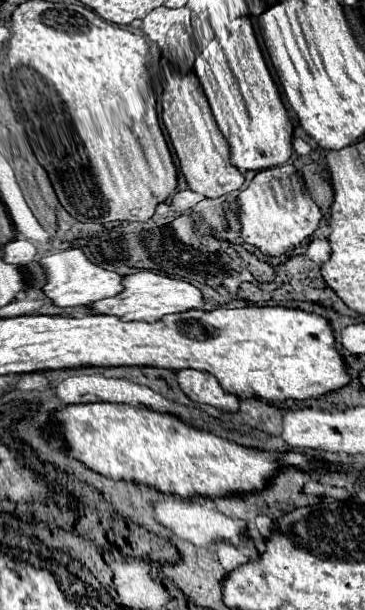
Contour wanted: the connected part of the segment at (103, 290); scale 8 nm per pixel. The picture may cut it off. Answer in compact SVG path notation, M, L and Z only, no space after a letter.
M67 249L59 251L47 257L39 259L39 265L45 271L45 285L43 293L47 299L51 299L53 305L57 307L73 307L73 305L89 305L93 301L113 297L121 293L121 275L107 271L99 265L93 265L81 249Z

